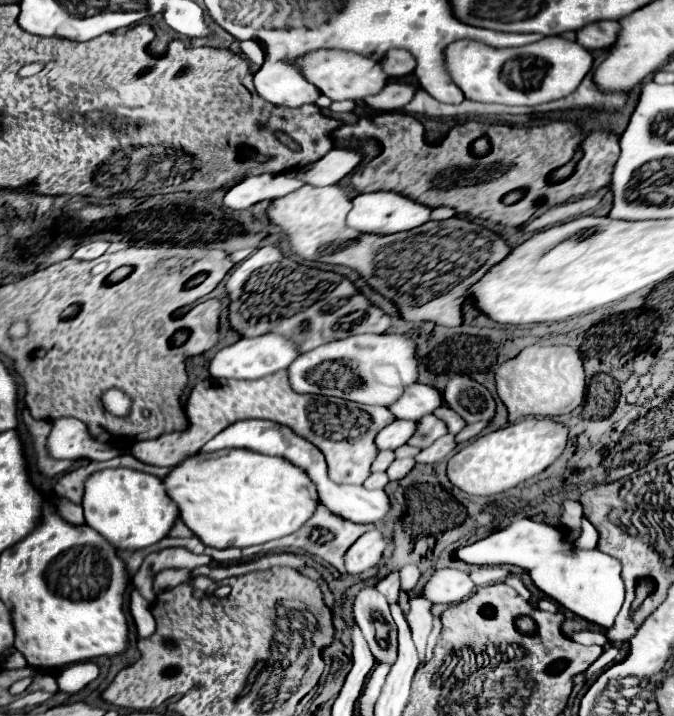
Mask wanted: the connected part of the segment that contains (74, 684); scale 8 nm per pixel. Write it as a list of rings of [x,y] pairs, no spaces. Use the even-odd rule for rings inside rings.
[[[92,660],[66,666],[66,668],[62,670],[62,676],[60,676],[60,672],[58,672],[58,686],[60,686],[60,692],[76,694],[76,692],[80,692],[84,686],[88,686],[99,674],[100,668]]]

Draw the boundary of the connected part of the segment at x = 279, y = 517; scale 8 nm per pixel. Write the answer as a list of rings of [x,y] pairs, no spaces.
[[[224,450],[224,456],[198,452],[184,462],[176,464],[162,478],[168,496],[174,500],[180,512],[180,520],[194,532],[194,536],[210,548],[246,548],[254,544],[262,544],[268,540],[276,540],[296,532],[318,508],[316,504],[316,488],[308,482],[304,470],[296,470],[290,462],[282,458],[272,458],[248,450]]]

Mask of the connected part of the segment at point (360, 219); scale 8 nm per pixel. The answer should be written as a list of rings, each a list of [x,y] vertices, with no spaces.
[[[372,192],[372,194],[358,194],[352,200],[352,210],[346,216],[346,226],[358,230],[362,234],[378,234],[388,236],[404,230],[412,230],[430,220],[431,208],[418,204],[396,192]]]

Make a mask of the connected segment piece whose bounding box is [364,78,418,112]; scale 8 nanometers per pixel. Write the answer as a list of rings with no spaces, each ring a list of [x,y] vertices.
[[[400,78],[400,80],[392,80],[386,90],[382,90],[380,94],[372,96],[372,98],[366,98],[366,106],[372,108],[372,110],[380,110],[380,112],[386,112],[386,110],[400,110],[402,106],[406,106],[408,100],[414,98],[418,86]]]

